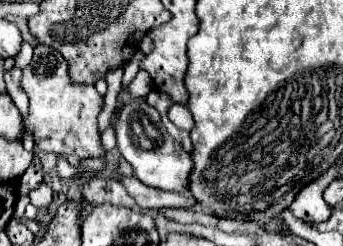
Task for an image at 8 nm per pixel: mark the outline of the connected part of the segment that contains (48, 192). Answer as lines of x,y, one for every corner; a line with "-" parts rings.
43,182
29,193
29,198
31,204
38,209
47,209
53,198
53,191
48,184

